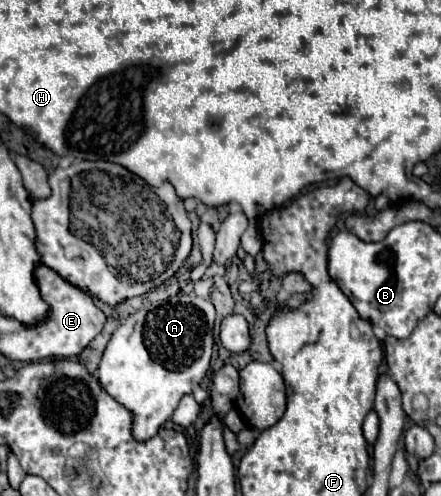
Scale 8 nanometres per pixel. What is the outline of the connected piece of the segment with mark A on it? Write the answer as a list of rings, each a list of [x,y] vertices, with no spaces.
[[[183,295],[167,299],[159,305],[145,305],[137,313],[129,315],[125,323],[111,335],[103,359],[99,363],[99,381],[103,389],[113,395],[121,405],[125,405],[133,415],[133,435],[139,441],[153,437],[161,425],[173,415],[181,397],[191,393],[193,387],[201,383],[209,369],[213,351],[213,321],[215,307],[211,301],[197,295]]]

